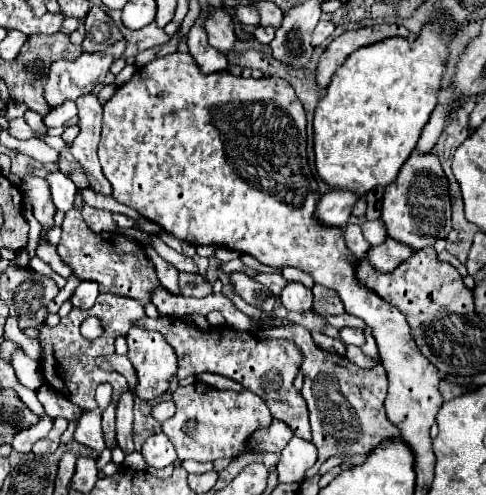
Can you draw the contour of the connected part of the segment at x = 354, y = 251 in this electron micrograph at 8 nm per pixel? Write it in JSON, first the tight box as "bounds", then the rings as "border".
{"bounds":[343,225,369,263],"border":[[[347,225],[345,229],[343,229],[343,235],[345,235],[345,243],[347,243],[347,249],[351,251],[351,255],[353,255],[353,259],[355,259],[355,263],[361,263],[363,261],[363,257],[365,257],[365,253],[369,251],[369,243],[365,241],[365,237],[363,237],[363,233],[361,233],[361,227],[359,225]]]}

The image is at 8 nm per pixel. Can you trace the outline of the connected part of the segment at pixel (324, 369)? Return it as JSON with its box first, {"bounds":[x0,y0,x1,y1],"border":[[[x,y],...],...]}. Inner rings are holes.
{"bounds":[263,325,395,477],"border":[[[301,325],[291,327],[267,327],[263,329],[269,337],[281,337],[293,341],[303,351],[301,371],[305,375],[303,397],[309,407],[309,421],[313,431],[313,445],[319,451],[317,463],[305,473],[305,477],[313,477],[321,463],[325,463],[333,455],[359,455],[377,447],[377,443],[395,433],[395,427],[385,417],[385,395],[387,395],[387,375],[381,365],[373,369],[361,369],[347,361],[341,355],[319,349],[311,333]]]}

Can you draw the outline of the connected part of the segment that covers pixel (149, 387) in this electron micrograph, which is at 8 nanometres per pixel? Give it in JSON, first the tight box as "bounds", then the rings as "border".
{"bounds":[125,327,177,401],"border":[[[131,327],[127,331],[125,339],[127,339],[127,347],[129,347],[127,357],[137,371],[137,387],[133,389],[133,393],[143,401],[151,401],[155,397],[165,395],[169,391],[169,381],[177,371],[175,351],[169,347],[169,343],[163,339],[161,333],[145,331],[145,329],[139,329],[139,327]]]}

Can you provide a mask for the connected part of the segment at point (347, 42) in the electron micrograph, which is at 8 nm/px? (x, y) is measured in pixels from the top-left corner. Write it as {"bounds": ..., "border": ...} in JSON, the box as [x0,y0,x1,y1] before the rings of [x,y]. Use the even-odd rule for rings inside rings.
{"bounds":[315,25,409,89],"border":[[[379,25],[379,27],[363,27],[357,31],[347,31],[333,39],[327,49],[321,53],[317,71],[315,71],[315,81],[319,89],[325,89],[331,81],[331,75],[335,73],[337,67],[343,65],[343,61],[357,49],[373,45],[377,41],[389,39],[389,37],[409,37],[409,31],[403,25]]]}

